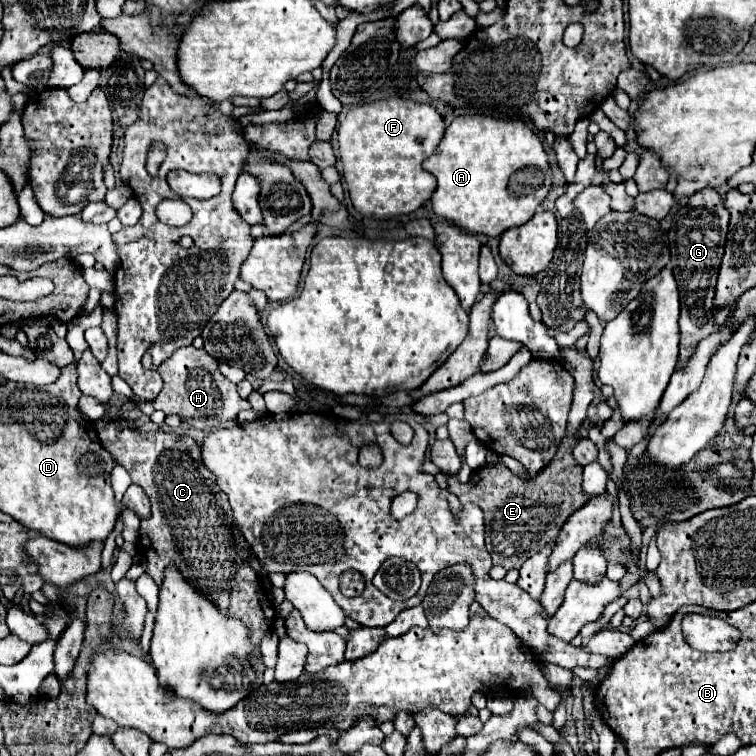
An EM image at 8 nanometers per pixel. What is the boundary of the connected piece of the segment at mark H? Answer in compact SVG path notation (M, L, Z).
M193 346L179 348L169 360L159 366L159 374L165 386L157 400L153 400L155 410L165 412L167 416L177 414L183 422L203 432L211 432L223 422L235 420L241 410L251 408L249 402L237 394L237 386L219 372L219 364L207 352Z

